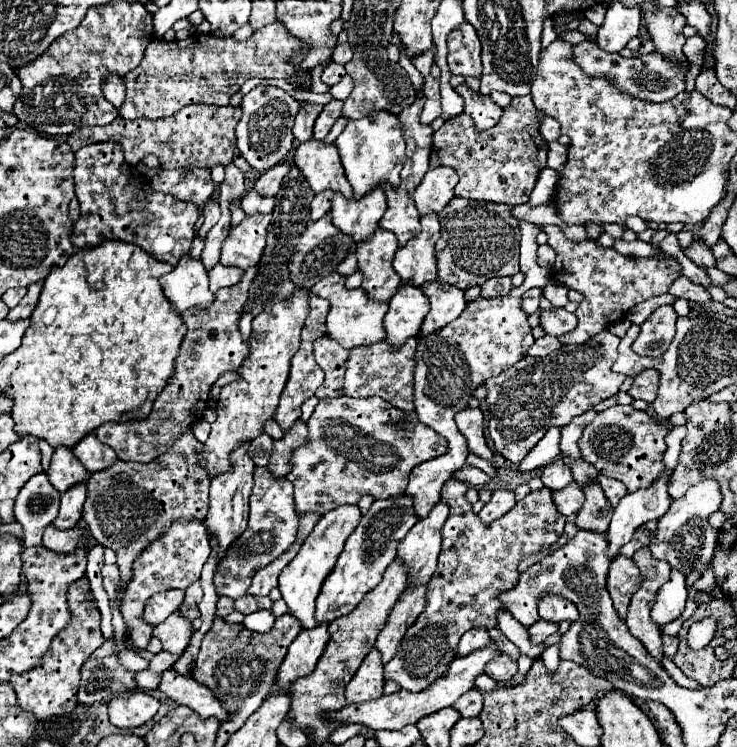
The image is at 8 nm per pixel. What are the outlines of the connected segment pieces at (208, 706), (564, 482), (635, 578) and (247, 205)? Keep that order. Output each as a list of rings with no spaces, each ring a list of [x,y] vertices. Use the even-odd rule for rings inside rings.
[[[175,669],[161,673],[159,691],[169,699],[177,701],[179,705],[191,707],[203,719],[207,717],[217,717],[219,721],[229,719],[229,711],[223,709],[223,705],[219,705],[219,699],[211,693],[211,689],[199,685],[197,681],[193,681],[193,677],[179,675]]]
[[[557,459],[557,461],[549,463],[549,465],[545,465],[541,481],[549,489],[563,489],[573,481],[573,475],[571,475],[569,465],[565,465],[561,459]]]
[[[619,555],[617,559],[611,561],[607,589],[611,593],[613,607],[617,609],[617,615],[621,619],[627,617],[627,607],[629,607],[629,601],[631,601],[631,593],[635,593],[635,589],[639,589],[639,585],[641,585],[639,569],[633,565],[631,559]]]
[[[249,189],[241,199],[241,207],[243,207],[245,215],[271,213],[275,207],[275,197],[263,197],[261,193],[255,193],[255,189]]]

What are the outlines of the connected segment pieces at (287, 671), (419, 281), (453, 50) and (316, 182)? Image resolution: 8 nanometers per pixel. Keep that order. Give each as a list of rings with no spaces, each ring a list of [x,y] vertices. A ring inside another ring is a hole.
[[[321,623],[315,629],[303,629],[297,639],[291,643],[285,661],[277,669],[277,685],[283,691],[289,691],[291,683],[313,673],[325,645],[329,641],[327,625]]]
[[[435,213],[421,217],[421,233],[401,247],[393,259],[393,269],[401,277],[401,283],[421,287],[427,281],[437,279],[435,265],[435,241],[439,239],[439,219]]]
[[[463,23],[455,27],[447,35],[447,45],[447,63],[453,75],[481,77],[481,43],[473,25]]]
[[[313,139],[305,141],[295,151],[295,165],[315,195],[321,193],[321,189],[331,189],[343,193],[343,197],[353,197],[335,145],[325,145],[323,141]]]

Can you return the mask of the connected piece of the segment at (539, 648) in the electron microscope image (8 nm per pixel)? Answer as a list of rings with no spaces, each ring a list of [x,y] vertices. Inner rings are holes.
[[[501,611],[501,613],[499,613],[499,629],[503,631],[503,635],[505,635],[509,641],[513,641],[513,643],[521,649],[523,655],[531,655],[533,659],[537,659],[537,657],[545,651],[545,645],[543,645],[543,643],[535,645],[535,643],[529,641],[529,631],[527,631],[527,627],[523,627],[519,621],[515,621],[513,615],[507,613],[507,611]]]

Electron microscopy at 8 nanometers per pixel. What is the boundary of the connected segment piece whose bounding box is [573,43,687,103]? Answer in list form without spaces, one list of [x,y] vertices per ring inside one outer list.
[[[579,43],[573,49],[575,53],[575,61],[577,65],[591,77],[606,77],[623,93],[629,93],[637,99],[645,99],[645,101],[669,101],[673,99],[677,93],[681,93],[685,89],[685,73],[687,69],[681,69],[679,65],[675,65],[669,57],[659,55],[657,51],[649,53],[649,55],[641,55],[635,59],[625,59],[619,53],[607,53],[603,49],[599,49],[597,43]]]

